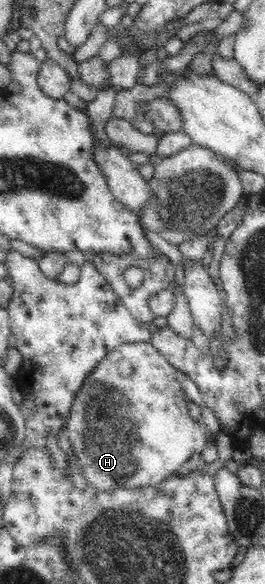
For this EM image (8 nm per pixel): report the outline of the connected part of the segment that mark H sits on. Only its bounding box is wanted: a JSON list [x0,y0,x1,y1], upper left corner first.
[65,341,213,492]

